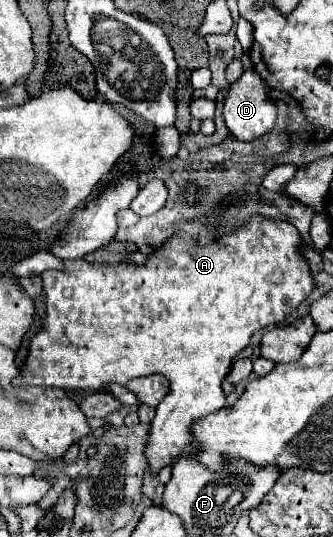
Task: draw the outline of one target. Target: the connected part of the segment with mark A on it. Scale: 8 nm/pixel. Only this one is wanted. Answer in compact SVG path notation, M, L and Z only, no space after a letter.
M214 216L178 222L176 238L162 248L154 248L154 256L144 266L134 262L98 266L86 260L64 260L66 270L48 270L40 276L46 292L46 318L42 330L32 336L30 354L16 386L56 386L66 392L100 390L110 382L124 386L132 378L164 374L170 382L170 392L156 407L146 444L146 462L154 474L174 464L194 442L190 430L196 420L226 406L226 394L220 384L232 358L248 346L250 336L272 322L286 320L314 288L308 262L298 252L300 234L290 222L252 216L242 228L218 242L208 236L202 236L198 244L190 242L190 230L212 230L214 222Z

